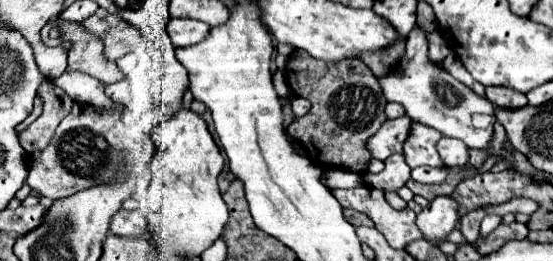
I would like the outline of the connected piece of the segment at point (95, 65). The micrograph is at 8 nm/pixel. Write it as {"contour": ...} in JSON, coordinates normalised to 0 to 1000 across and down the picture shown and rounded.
{"contour":[[[105,73],[98,80],[98,96],[112,111],[116,149],[127,149],[134,165],[127,188],[123,272],[159,280],[159,287],[174,295],[177,310],[184,310],[188,326],[228,303],[228,287],[188,218],[184,157],[177,157],[177,142],[170,142],[166,126],[156,126],[156,111],[148,111],[148,96],[116,88]]]}

